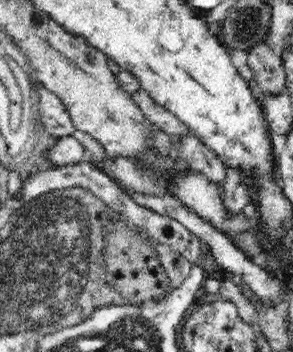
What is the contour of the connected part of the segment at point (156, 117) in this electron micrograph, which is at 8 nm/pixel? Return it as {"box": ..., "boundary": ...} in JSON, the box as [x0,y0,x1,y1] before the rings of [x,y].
{"box":[130,87,189,136],"boundary":[[[139,87],[130,96],[133,104],[141,110],[145,119],[149,120],[151,125],[157,126],[159,130],[171,136],[181,135],[181,133],[187,133],[189,130],[174,113],[153,100],[143,88]]]}

